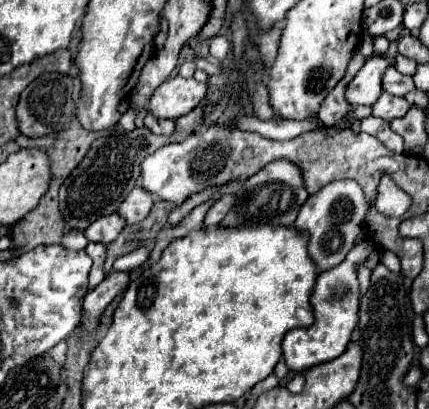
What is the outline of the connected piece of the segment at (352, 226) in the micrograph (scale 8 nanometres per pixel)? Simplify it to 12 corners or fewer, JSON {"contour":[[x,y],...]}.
{"contour":[[332,181],[302,205],[318,271],[340,265],[362,233],[356,181]]}

